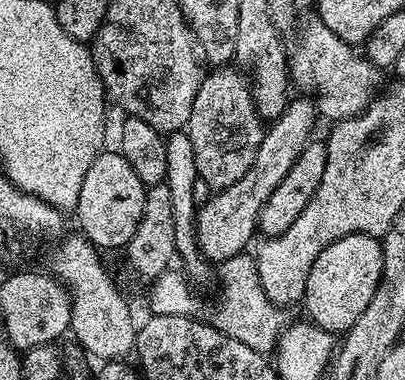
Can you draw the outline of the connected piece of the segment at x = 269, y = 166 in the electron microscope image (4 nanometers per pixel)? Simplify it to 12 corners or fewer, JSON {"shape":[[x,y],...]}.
{"shape":[[291,98],[236,185],[197,208],[210,263],[243,254],[260,209],[311,142],[316,107]]}

